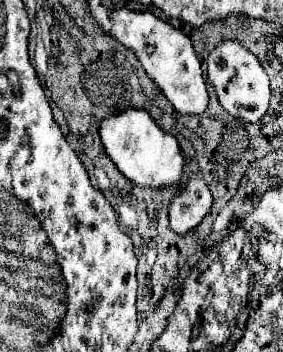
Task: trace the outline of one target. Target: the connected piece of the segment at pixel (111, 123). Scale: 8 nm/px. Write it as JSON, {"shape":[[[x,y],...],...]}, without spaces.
{"shape":[[[127,108],[125,112],[105,118],[101,122],[101,142],[107,156],[115,162],[119,172],[141,188],[167,188],[177,186],[183,176],[185,156],[175,136],[163,132],[145,110]]]}

